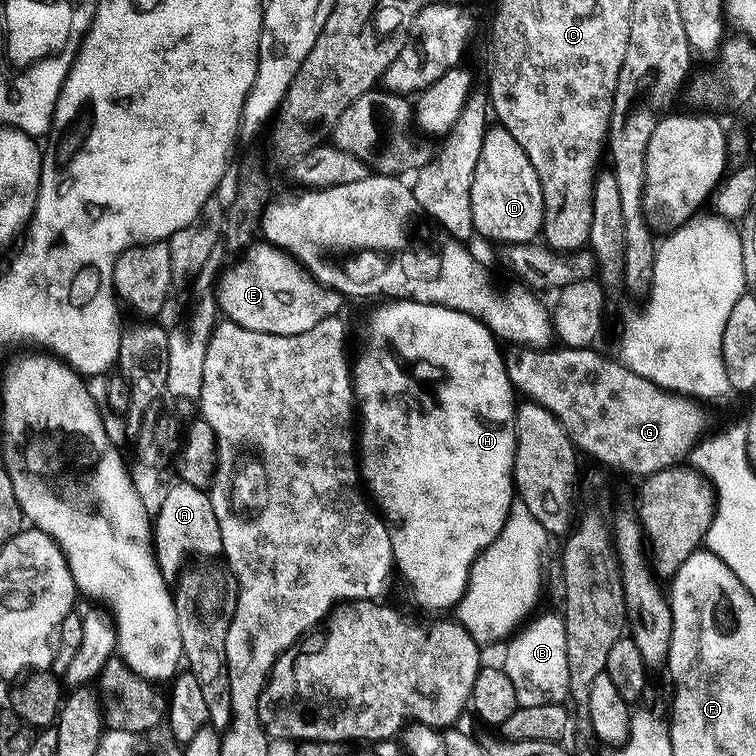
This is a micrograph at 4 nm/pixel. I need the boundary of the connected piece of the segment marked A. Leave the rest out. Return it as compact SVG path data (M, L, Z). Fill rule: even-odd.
M177 482L163 493L161 508L154 513L154 547L156 564L165 578L172 578L181 571L180 563L187 552L202 552L206 556L219 557L223 553L222 530L218 530L218 518L214 518L212 497L203 488L195 488L185 482Z

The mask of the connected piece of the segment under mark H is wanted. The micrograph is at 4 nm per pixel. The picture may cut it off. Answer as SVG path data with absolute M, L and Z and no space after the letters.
M392 298L373 314L368 320L368 337L364 340L364 349L360 352L360 357L354 360L351 365L352 391L355 393L355 403L358 405L358 471L362 477L363 483L368 484L367 491L372 491L371 499L374 501L375 507L378 509L383 521L388 526L388 533L392 539L392 558L394 568L397 573L404 575L406 583L412 587L412 592L416 595L418 603L426 608L452 608L455 609L459 605L460 599L464 596L464 587L468 585L468 569L476 560L477 556L484 551L486 546L490 546L490 542L494 542L494 538L498 538L498 534L502 530L502 526L508 517L508 511L512 508L514 499L514 469L516 466L516 409L518 407L518 396L514 391L510 378L506 374L506 366L504 365L504 352L498 343L497 337L493 336L485 324L467 316L464 312L456 312L454 309L444 308L442 305L423 304L409 299Z

